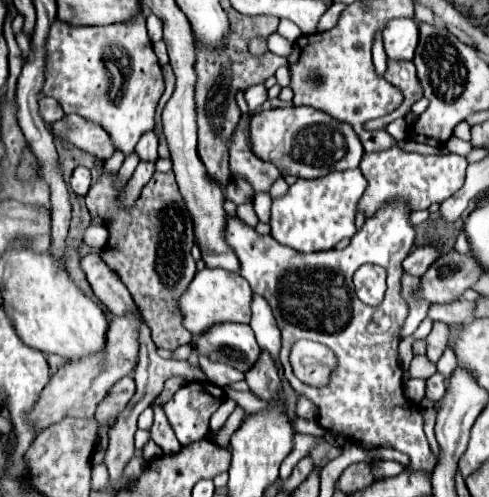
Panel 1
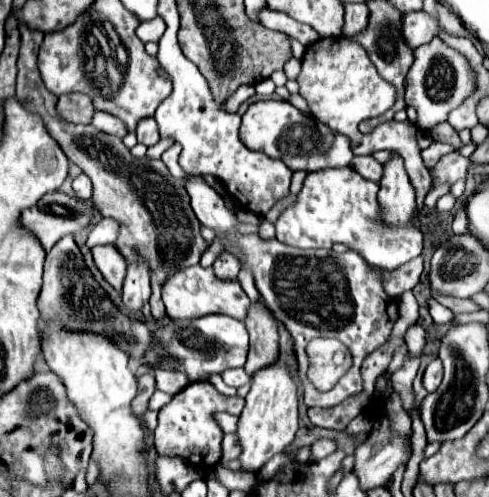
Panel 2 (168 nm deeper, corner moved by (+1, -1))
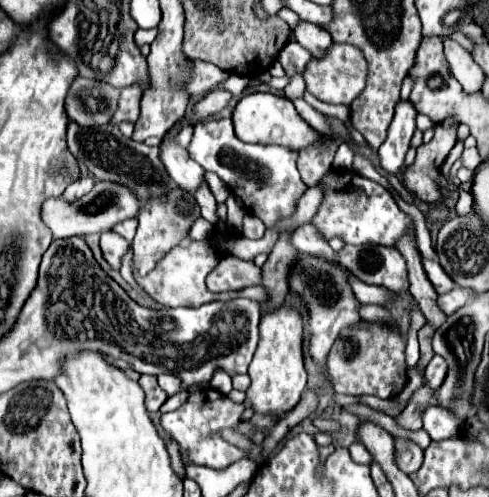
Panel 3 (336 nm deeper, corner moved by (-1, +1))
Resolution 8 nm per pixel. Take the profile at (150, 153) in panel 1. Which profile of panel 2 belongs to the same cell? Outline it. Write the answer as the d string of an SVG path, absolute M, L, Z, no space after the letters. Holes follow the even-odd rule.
M153 117L141 119L137 123L137 141L147 145L147 147L151 147L151 145L155 145L159 141L159 127L157 127Z

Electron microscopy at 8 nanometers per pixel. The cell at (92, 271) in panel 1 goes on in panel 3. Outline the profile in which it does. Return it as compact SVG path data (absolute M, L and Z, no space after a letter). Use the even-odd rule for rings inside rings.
M113 231L101 233L101 251L103 251L103 257L105 257L105 261L107 261L115 271L119 271L121 259L123 259L123 255L127 253L127 249L129 249L129 243L127 243L121 235L117 235L117 233L113 233Z

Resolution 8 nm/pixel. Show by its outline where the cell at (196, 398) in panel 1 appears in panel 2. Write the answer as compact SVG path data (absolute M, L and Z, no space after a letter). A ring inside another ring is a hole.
M191 383L179 391L171 403L167 403L158 414L158 423L154 430L154 446L157 453L171 459L181 459L199 469L211 469L219 463L223 431L215 421L215 413L227 411L239 415L245 401L241 397L225 397L211 383Z

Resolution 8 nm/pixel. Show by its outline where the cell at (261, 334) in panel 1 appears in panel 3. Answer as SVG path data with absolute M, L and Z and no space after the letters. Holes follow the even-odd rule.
M209 187L201 189L201 193L197 193L195 199L197 199L199 207L201 207L201 215L203 215L209 223L217 225L217 221L219 221L219 217L217 217L217 201L215 201L213 193L209 191Z

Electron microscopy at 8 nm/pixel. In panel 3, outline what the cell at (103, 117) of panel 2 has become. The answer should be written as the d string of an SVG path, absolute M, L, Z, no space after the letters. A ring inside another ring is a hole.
M123 89L111 123L115 123L115 125L119 125L121 121L135 123L139 117L139 101L141 101L141 89Z

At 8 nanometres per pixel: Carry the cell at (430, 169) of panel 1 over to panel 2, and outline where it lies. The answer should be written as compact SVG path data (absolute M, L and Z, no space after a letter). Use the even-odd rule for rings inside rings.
M453 151L445 157L441 157L439 163L433 167L433 171L435 171L433 185L439 185L439 183L451 183L453 185L455 181L463 179L469 163L471 161L467 157L463 157L459 151Z

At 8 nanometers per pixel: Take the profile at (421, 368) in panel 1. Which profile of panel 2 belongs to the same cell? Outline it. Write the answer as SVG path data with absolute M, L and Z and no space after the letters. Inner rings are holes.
M413 323L409 325L407 333L405 333L405 339L407 339L407 347L413 355L421 355L423 353L423 347L425 347L425 331L419 323Z

